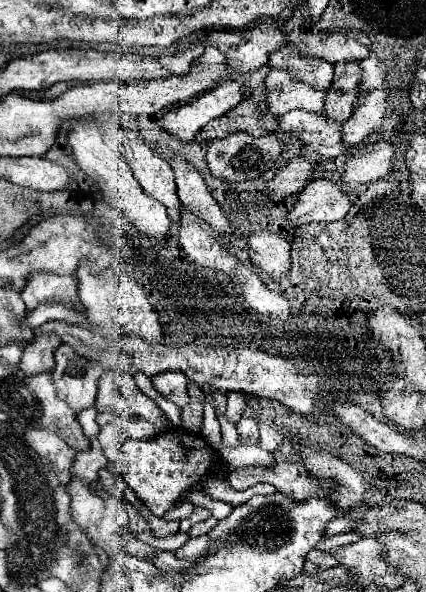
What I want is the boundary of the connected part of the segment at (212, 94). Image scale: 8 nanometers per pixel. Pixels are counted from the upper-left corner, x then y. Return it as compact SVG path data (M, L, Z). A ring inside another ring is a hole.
M225 81L207 91L205 95L197 97L195 101L191 101L189 105L169 111L161 119L161 125L179 139L191 141L209 121L223 117L249 95L251 93L247 91L247 87L243 87L239 81Z

